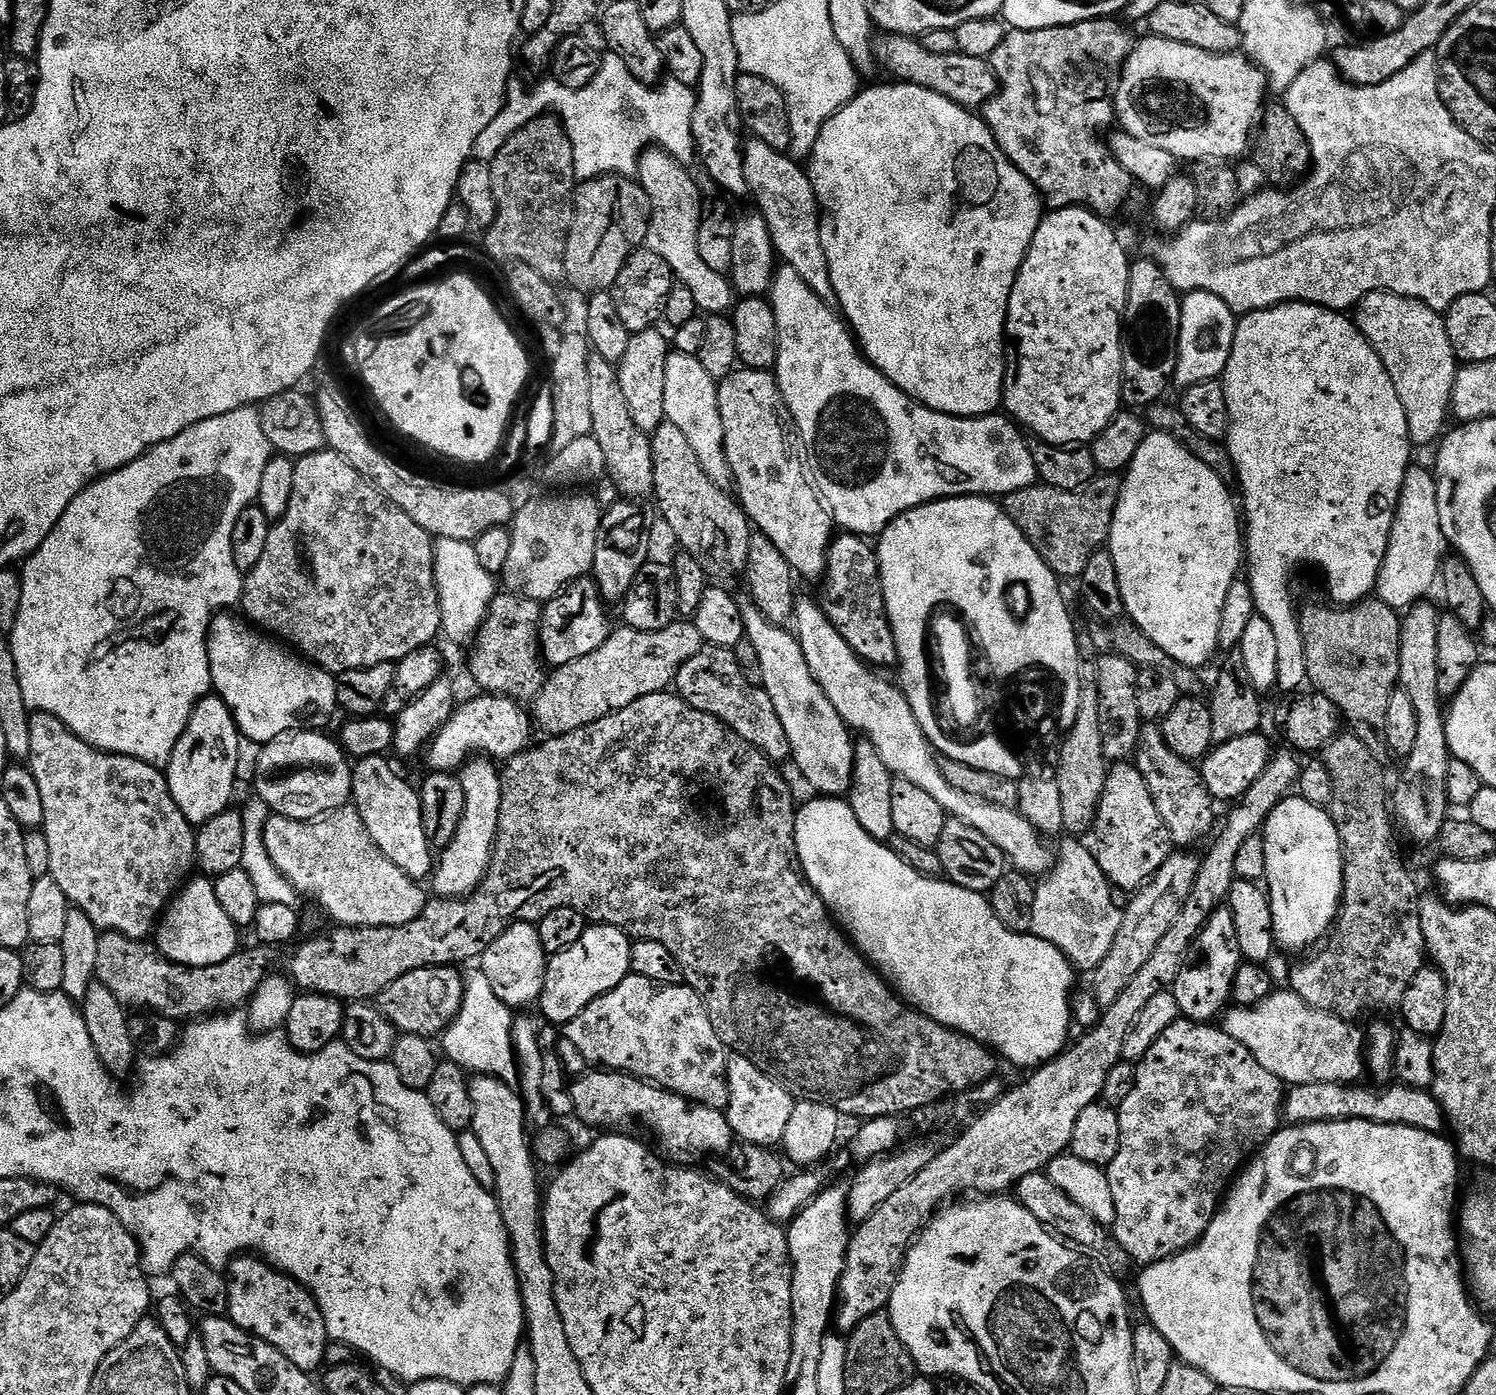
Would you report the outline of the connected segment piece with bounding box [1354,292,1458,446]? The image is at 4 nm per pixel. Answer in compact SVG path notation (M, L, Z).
M1371 292L1356 305L1354 323L1374 346L1396 383L1408 415L1413 445L1435 445L1445 431L1444 423L1450 420L1458 371L1447 319L1425 301L1393 292Z

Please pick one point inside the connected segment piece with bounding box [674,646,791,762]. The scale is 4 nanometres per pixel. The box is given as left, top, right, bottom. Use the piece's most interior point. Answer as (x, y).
(699, 681)

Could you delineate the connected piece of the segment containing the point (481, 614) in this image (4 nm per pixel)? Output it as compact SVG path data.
M451 541L436 551L435 580L443 610L442 632L452 640L471 639L479 631L498 594L495 575L483 567L476 547L467 541Z

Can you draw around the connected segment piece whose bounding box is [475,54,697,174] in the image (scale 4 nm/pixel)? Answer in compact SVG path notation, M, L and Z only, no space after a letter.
M612 55L603 57L598 74L583 88L573 88L559 79L540 80L529 88L523 88L517 82L509 83L504 109L494 122L490 122L490 126L486 126L486 130L482 130L482 134L478 134L475 155L491 161L500 153L502 146L516 139L518 130L525 128L531 120L557 112L563 123L570 126L573 141L580 143L581 140L588 144L588 168L592 174L635 173L640 157L652 145L663 148L681 162L695 157L692 116L696 112L697 93L675 78L665 79L656 86L661 88L649 86L645 81L636 79L623 56Z

